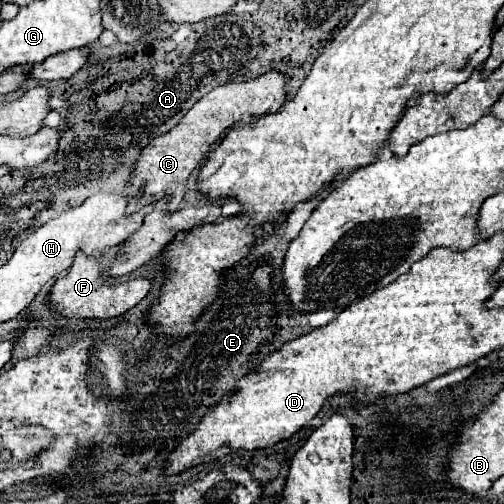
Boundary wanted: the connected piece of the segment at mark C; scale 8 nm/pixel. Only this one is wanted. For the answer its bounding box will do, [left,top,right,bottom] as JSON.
[129,70,289,212]

